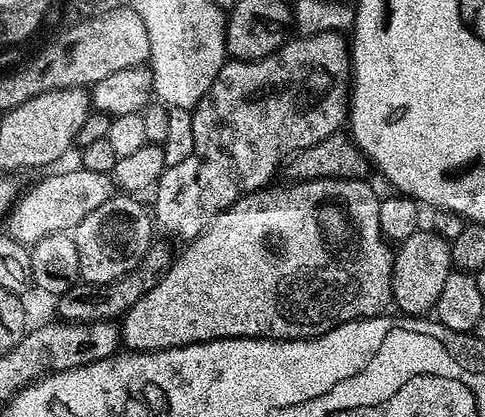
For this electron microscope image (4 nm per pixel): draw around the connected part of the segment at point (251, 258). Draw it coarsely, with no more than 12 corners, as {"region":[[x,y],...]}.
{"region":[[369,183],[235,201],[120,320],[129,351],[386,314]]}

